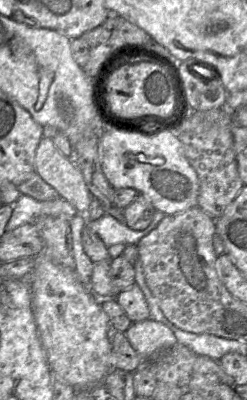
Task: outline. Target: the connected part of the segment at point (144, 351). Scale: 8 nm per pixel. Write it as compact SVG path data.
M151 319L132 323L124 334L142 360L177 343L174 333L166 325Z

